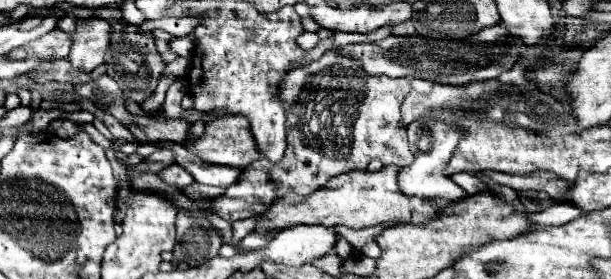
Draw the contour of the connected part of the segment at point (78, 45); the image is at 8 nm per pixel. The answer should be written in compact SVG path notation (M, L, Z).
M74 16L68 18L70 20L58 22L58 28L74 36L68 60L72 62L72 66L84 72L92 72L96 66L104 62L104 54L110 48L112 24L102 18L90 18L90 20L78 20Z

